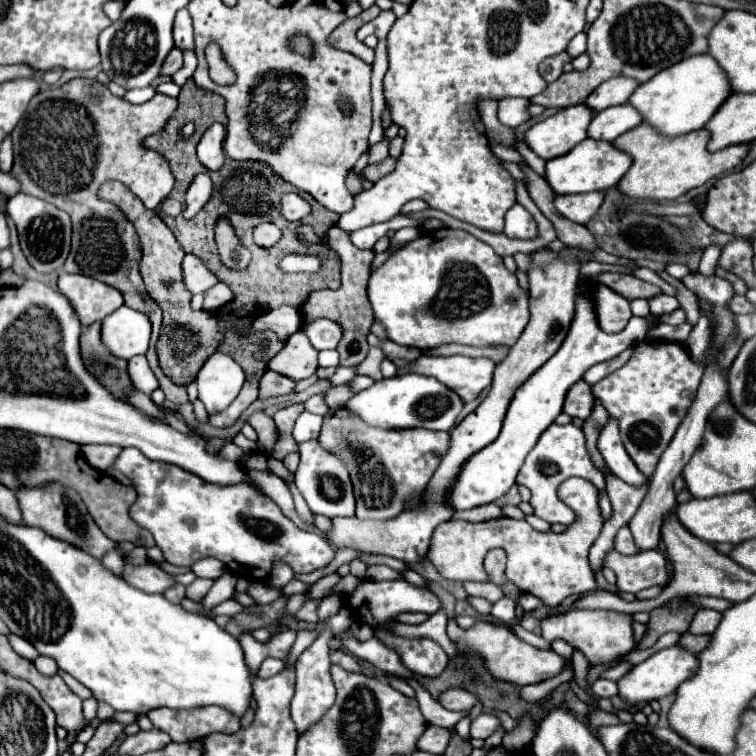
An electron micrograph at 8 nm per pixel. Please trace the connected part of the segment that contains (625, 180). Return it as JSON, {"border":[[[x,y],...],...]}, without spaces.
{"border":[[[642,123],[618,139],[614,139],[614,147],[628,153],[632,157],[632,165],[628,173],[620,179],[618,191],[630,199],[646,199],[646,201],[674,201],[686,195],[694,187],[702,187],[710,177],[716,177],[732,167],[736,167],[748,153],[748,145],[732,145],[720,149],[716,153],[706,151],[708,131],[698,129],[684,137],[662,137],[650,125]]]}

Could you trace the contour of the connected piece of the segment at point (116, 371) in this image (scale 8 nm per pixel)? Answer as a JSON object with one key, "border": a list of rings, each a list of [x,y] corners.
{"border":[[[92,323],[80,337],[82,357],[86,359],[86,367],[110,387],[120,399],[124,397],[126,389],[132,387],[128,373],[126,373],[126,361],[114,359],[112,355],[106,355],[106,349],[100,343],[100,323]]]}

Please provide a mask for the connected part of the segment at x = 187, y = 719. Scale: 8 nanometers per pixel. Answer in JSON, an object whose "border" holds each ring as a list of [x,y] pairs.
{"border":[[[158,707],[148,713],[150,721],[156,729],[166,731],[172,741],[184,743],[194,737],[202,739],[210,733],[236,733],[240,729],[240,721],[234,715],[226,715],[220,707],[204,707],[198,711],[174,711],[168,707]]]}

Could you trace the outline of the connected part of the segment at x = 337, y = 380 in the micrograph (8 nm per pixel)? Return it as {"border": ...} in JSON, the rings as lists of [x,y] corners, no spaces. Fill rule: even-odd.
{"border":[[[338,366],[334,375],[330,378],[330,383],[332,387],[349,382],[355,376],[357,376],[355,367],[341,367]]]}

